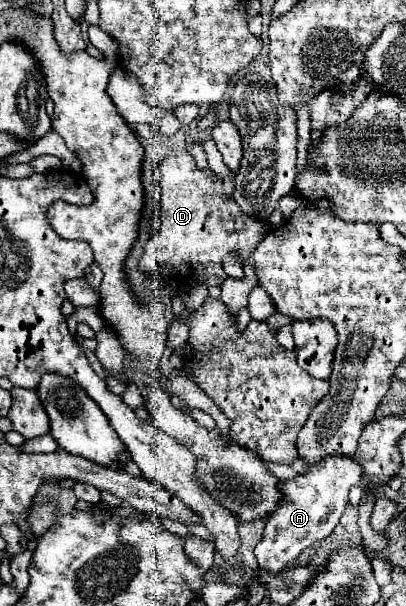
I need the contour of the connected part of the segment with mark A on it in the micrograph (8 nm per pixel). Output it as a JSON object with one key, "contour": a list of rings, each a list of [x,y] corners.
{"contour":[[[329,456],[321,464],[307,466],[309,472],[281,484],[285,498],[277,512],[267,518],[263,540],[255,546],[255,558],[259,566],[271,574],[281,572],[305,548],[315,546],[333,532],[333,528],[339,524],[339,518],[343,516],[349,488],[361,482],[361,466],[357,466],[357,462],[351,458]]]}

